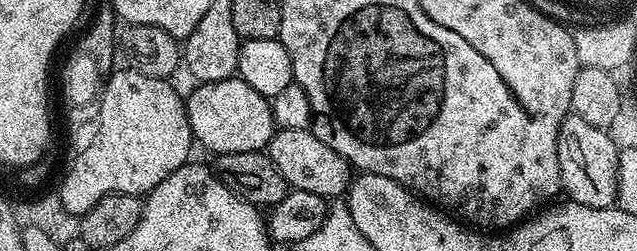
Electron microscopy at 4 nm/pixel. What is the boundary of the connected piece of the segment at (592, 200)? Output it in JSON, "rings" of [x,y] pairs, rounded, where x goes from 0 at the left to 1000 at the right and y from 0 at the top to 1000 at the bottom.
{"rings":[[[889,458],[874,550],[874,622],[881,677],[881,741],[898,805],[922,817],[928,833],[947,833],[969,805],[969,709],[972,705],[972,602],[956,570],[947,522],[931,518],[912,478]]]}

